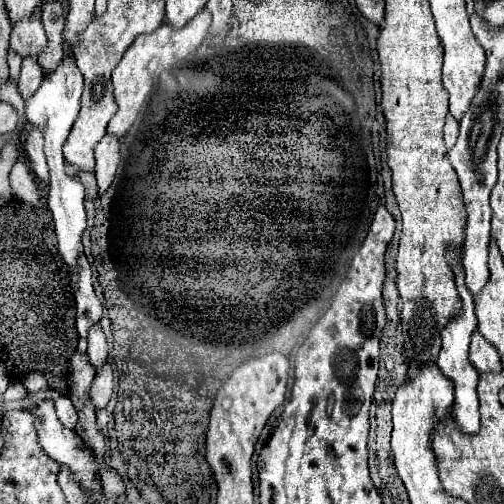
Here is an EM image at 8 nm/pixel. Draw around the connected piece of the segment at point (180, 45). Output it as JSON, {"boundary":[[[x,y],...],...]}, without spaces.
{"boundary":[[[201,10],[187,26],[183,28],[173,28],[169,24],[161,24],[155,32],[139,36],[131,48],[123,54],[121,62],[117,64],[115,72],[113,72],[113,94],[115,94],[115,102],[117,102],[117,114],[111,118],[107,132],[113,136],[123,136],[135,122],[143,102],[147,100],[149,92],[153,90],[159,74],[167,68],[171,68],[173,64],[181,62],[183,58],[187,58],[189,54],[193,54],[197,50],[197,46],[203,42],[207,30],[211,24],[211,14],[209,10]]]}

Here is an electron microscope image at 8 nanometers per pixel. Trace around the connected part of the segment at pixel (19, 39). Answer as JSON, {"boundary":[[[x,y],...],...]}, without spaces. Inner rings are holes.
{"boundary":[[[35,14],[19,20],[13,26],[9,46],[21,58],[25,58],[25,56],[37,56],[41,50],[45,50],[47,36],[45,36],[45,30],[43,30],[41,20]]]}

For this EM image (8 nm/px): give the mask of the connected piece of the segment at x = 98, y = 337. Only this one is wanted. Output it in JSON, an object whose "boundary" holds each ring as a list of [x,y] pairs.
{"boundary":[[[95,324],[89,330],[87,342],[89,342],[89,348],[87,348],[89,362],[93,364],[93,368],[101,368],[105,364],[105,360],[107,360],[107,340],[105,340],[105,334],[103,334],[99,324]]]}

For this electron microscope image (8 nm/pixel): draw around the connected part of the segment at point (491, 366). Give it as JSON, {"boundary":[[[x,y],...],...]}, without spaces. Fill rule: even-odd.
{"boundary":[[[473,332],[471,336],[471,352],[469,352],[469,362],[479,374],[485,372],[501,372],[501,358],[489,342],[481,340],[481,334]]]}

